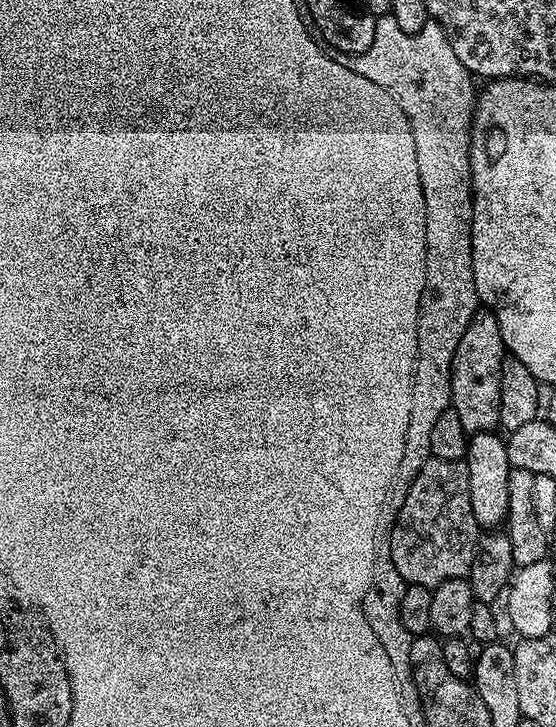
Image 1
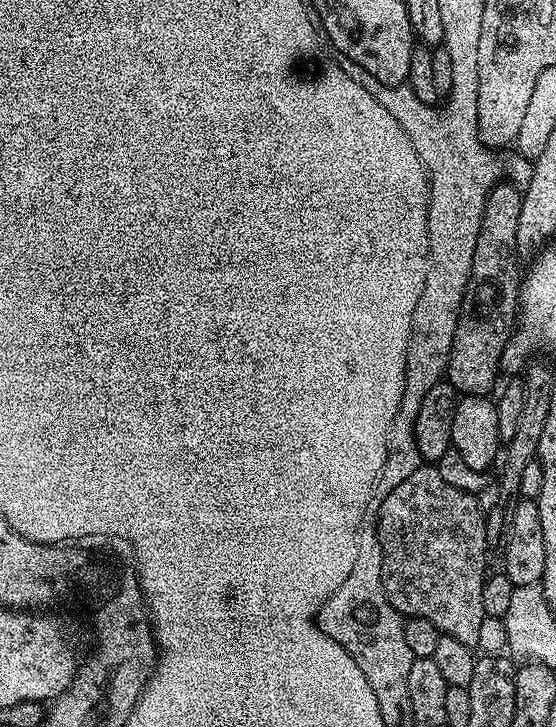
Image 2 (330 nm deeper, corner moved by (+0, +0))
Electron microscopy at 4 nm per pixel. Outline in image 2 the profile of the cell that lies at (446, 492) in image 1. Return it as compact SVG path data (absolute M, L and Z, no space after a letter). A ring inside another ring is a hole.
M416 466L408 473L408 477L401 484L394 486L394 490L390 494L386 494L379 501L378 515L376 517L376 533L380 539L382 546L382 586L386 590L386 598L400 613L401 617L407 618L417 616L418 618L426 618L426 622L434 622L434 626L443 635L450 638L458 638L458 642L462 642L467 648L475 649L479 642L481 633L482 620L484 611L482 610L482 586L486 579L486 571L484 572L484 555L490 549L490 537L488 535L488 525L486 523L486 514L478 506L475 495L466 490L458 490L455 486L450 486L450 482L442 479L442 474L438 474L435 466L424 466L428 468L420 468Z

